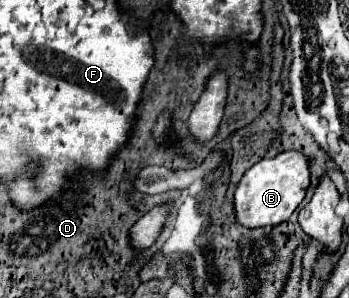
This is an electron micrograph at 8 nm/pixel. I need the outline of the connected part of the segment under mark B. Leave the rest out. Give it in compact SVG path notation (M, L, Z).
M295 150L279 152L273 158L263 158L255 166L251 166L237 190L235 190L235 212L237 222L245 228L265 228L277 226L295 212L295 208L303 202L305 192L309 188L309 170L307 170L307 156Z

